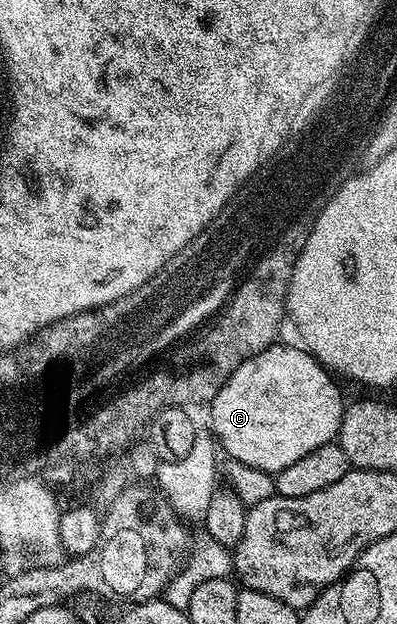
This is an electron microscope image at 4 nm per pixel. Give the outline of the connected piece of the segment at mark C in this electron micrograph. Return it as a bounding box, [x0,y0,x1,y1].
[208,341,344,473]

